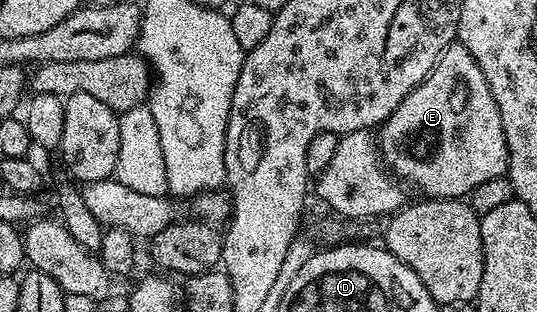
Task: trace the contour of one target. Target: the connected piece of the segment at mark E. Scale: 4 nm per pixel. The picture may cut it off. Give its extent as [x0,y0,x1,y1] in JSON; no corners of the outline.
[379,41,509,199]

